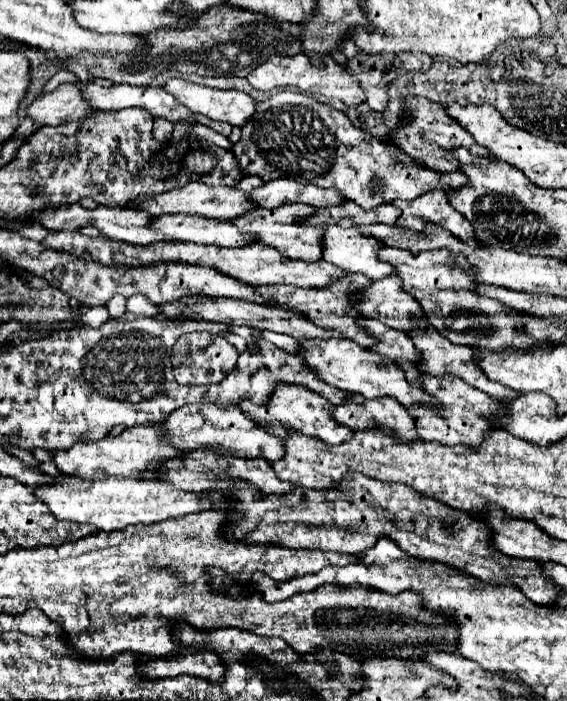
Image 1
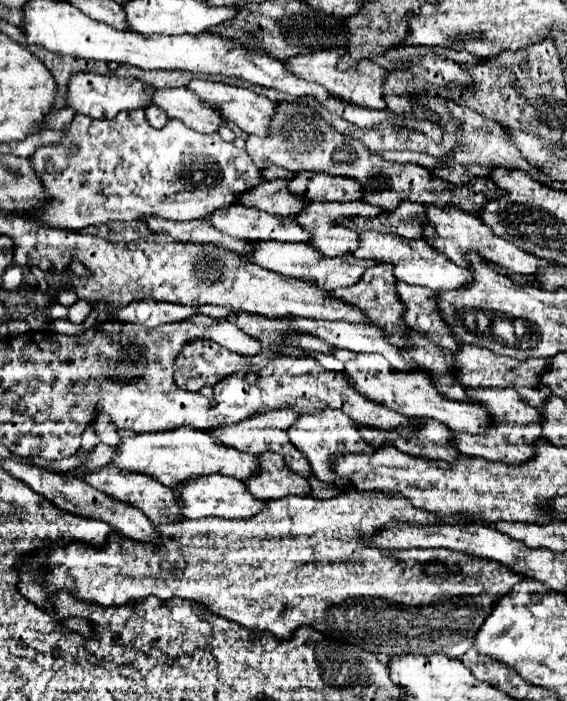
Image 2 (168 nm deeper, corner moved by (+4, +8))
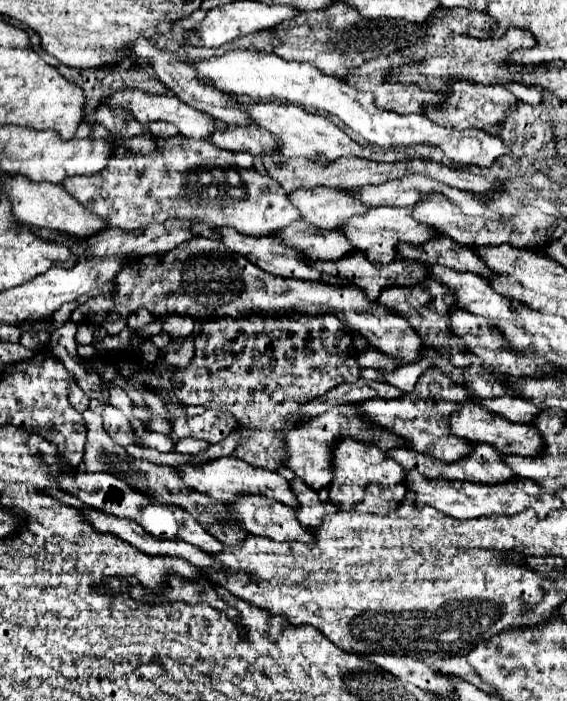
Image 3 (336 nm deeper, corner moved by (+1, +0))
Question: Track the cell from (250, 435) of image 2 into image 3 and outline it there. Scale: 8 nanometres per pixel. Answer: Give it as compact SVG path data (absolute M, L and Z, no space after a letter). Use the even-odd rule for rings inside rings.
M345 405L345 407L335 407L335 409L331 409L331 411L327 411L319 417L313 417L309 421L289 429L287 435L283 435L283 443L285 443L285 451L287 451L287 459L283 461L283 465L287 465L297 477L301 477L313 489L327 487L333 479L333 473L331 473L331 445L339 437L353 437L353 439L359 439L363 443L377 445L383 451L405 445L403 439L399 439L397 435L393 435L389 431L383 431L379 427L373 427L373 425L365 423L355 407Z

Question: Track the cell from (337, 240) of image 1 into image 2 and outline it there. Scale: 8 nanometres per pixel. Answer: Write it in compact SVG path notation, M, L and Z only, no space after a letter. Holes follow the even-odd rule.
M366 229L360 233L360 249L354 251L356 257L364 259L376 259L382 263L392 263L394 265L394 275L400 281L412 283L412 285L422 285L432 291L454 291L454 289L466 289L472 285L474 273L468 269L462 269L454 265L448 257L444 257L438 251L432 251L426 243L416 243L416 241L406 241L396 235L388 233L378 233L374 229Z

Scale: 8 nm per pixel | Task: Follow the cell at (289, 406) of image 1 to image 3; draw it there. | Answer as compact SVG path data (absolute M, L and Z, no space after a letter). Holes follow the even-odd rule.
M341 437L333 445L333 481L329 485L329 501L341 511L355 513L377 513L385 515L395 509L397 503L405 497L405 471L403 467L389 459L379 447L365 445L351 437Z

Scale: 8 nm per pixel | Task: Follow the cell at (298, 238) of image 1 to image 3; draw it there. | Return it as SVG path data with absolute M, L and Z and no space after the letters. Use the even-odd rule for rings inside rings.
M371 207L361 215L351 217L347 223L343 223L343 235L347 237L347 241L364 253L368 261L372 263L391 263L395 259L395 247L397 243L411 243L411 245L419 245L431 239L431 227L415 221L411 217L409 209L401 209L401 207Z

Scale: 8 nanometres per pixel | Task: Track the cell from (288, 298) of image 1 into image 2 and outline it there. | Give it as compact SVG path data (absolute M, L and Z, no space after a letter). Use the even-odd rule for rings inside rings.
M380 263L380 265L374 265L370 269L366 269L366 273L362 275L362 279L352 285L352 287L342 287L342 289L336 289L332 295L346 301L346 303L352 303L356 307L360 307L364 311L364 315L368 315L376 325L380 325L380 329L386 331L388 335L388 341L396 347L412 347L412 339L408 337L408 325L404 325L402 321L402 315L404 315L404 307L402 303L398 301L396 293L394 293L394 285L398 283L398 279L394 277L392 273L392 267L388 263Z

